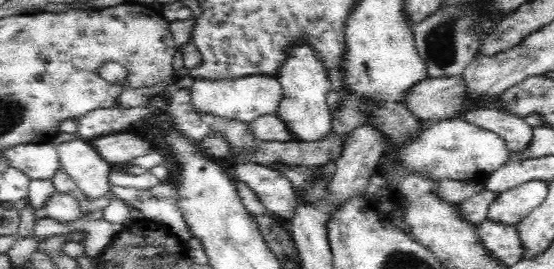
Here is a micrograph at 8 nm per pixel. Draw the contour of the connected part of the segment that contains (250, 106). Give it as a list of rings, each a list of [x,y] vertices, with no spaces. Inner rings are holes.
[[[251,75],[235,81],[194,81],[188,89],[188,106],[201,115],[216,117],[227,123],[249,123],[258,117],[276,114],[284,91],[279,77]]]

